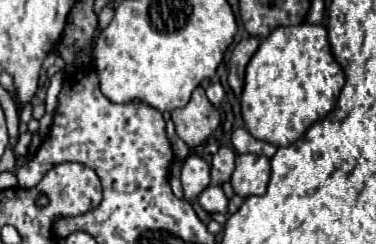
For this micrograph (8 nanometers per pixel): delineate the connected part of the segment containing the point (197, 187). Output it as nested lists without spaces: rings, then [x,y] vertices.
[[[198,155],[188,157],[184,161],[184,167],[182,167],[182,187],[184,187],[186,201],[196,199],[208,185],[210,185],[208,163]]]

